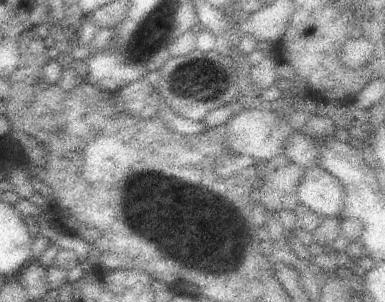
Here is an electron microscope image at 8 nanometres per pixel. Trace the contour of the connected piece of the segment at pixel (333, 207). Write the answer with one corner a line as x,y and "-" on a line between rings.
319,165
303,169
295,194
298,204
306,206
324,219
342,216
345,192
339,181

